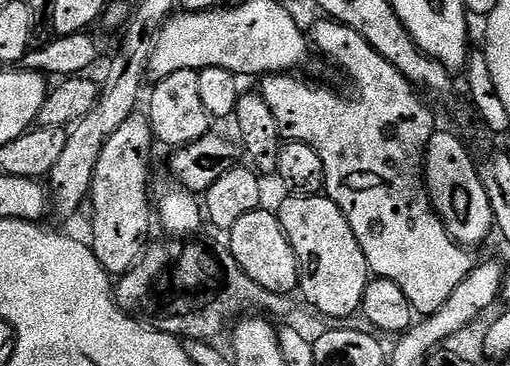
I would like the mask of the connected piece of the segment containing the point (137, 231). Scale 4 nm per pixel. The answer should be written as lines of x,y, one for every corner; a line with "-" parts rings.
134,112
130,118
120,124
108,137
103,151
96,163
92,175
88,205
94,208
94,241
92,248
96,259
106,272
111,275
121,275
128,272
141,259
142,253
148,246
150,233
150,217
152,221
152,205
150,209
150,152
156,146
156,138
150,126
149,116
145,112

